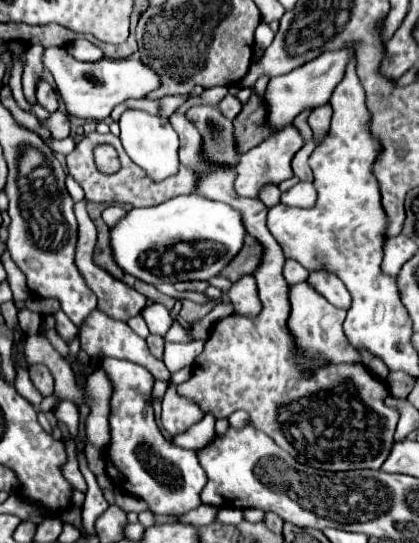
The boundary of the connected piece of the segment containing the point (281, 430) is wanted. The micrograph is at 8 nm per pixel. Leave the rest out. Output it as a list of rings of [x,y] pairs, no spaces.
[[[171,114],[171,124],[175,132],[179,134],[181,148],[179,156],[183,166],[191,168],[197,176],[195,190],[211,200],[223,200],[231,208],[241,212],[243,226],[247,234],[251,234],[261,246],[263,246],[263,258],[259,266],[253,272],[253,278],[257,282],[259,300],[263,302],[263,310],[255,318],[241,318],[241,314],[231,314],[215,324],[211,330],[211,338],[205,342],[205,350],[195,358],[193,374],[187,382],[179,384],[179,394],[199,404],[203,412],[213,412],[215,418],[229,418],[235,410],[245,410],[251,418],[251,424],[271,436],[277,446],[287,450],[297,462],[309,464],[319,470],[329,472],[341,472],[341,470],[357,470],[357,468],[371,468],[379,470],[383,462],[387,460],[387,454],[393,446],[393,434],[395,426],[399,422],[399,412],[395,408],[385,406],[385,398],[391,396],[389,388],[377,380],[363,364],[347,364],[347,366],[319,366],[315,370],[303,370],[303,366],[295,360],[295,342],[291,338],[291,332],[287,330],[287,318],[289,318],[289,296],[287,296],[287,282],[281,274],[285,256],[281,246],[275,242],[271,232],[265,226],[267,208],[261,200],[255,198],[243,198],[235,194],[235,168],[233,166],[219,166],[217,162],[211,162],[207,156],[203,156],[203,138],[195,130],[195,126],[183,116],[183,114]]]

